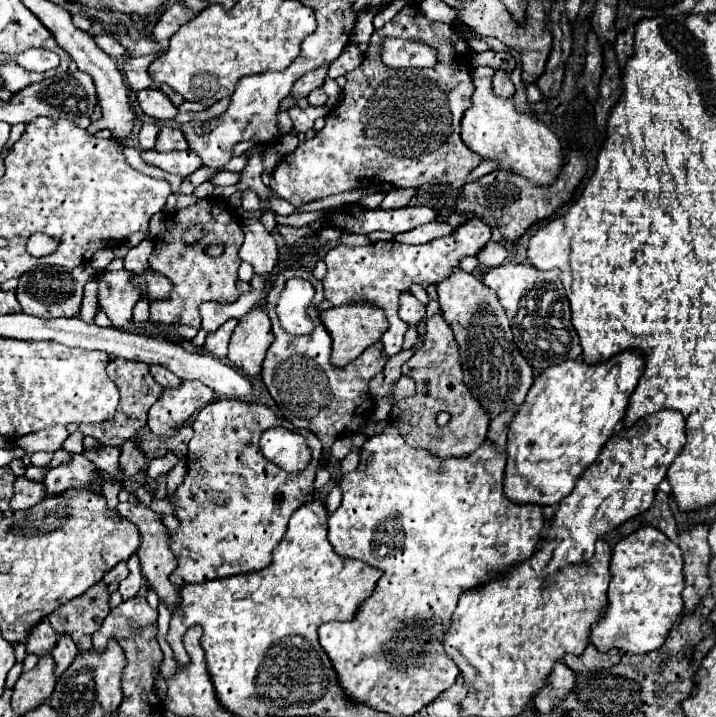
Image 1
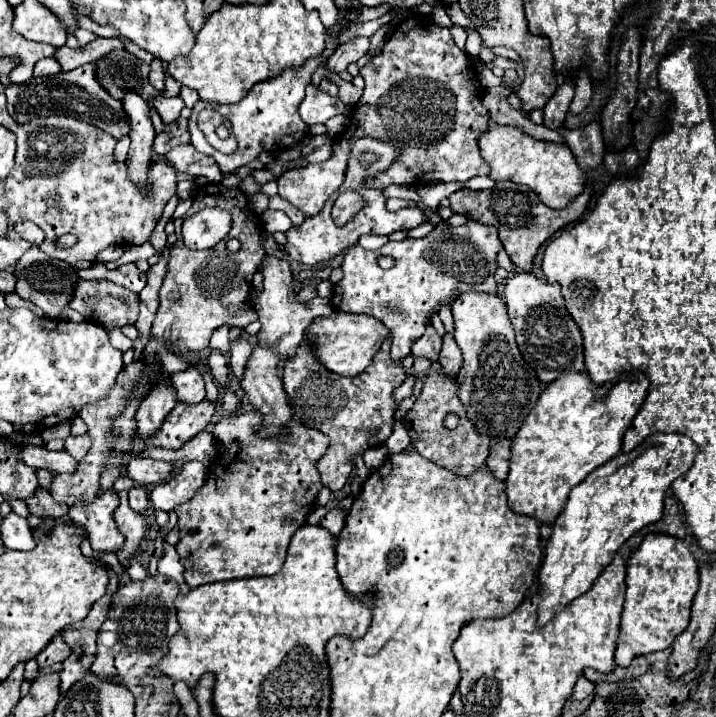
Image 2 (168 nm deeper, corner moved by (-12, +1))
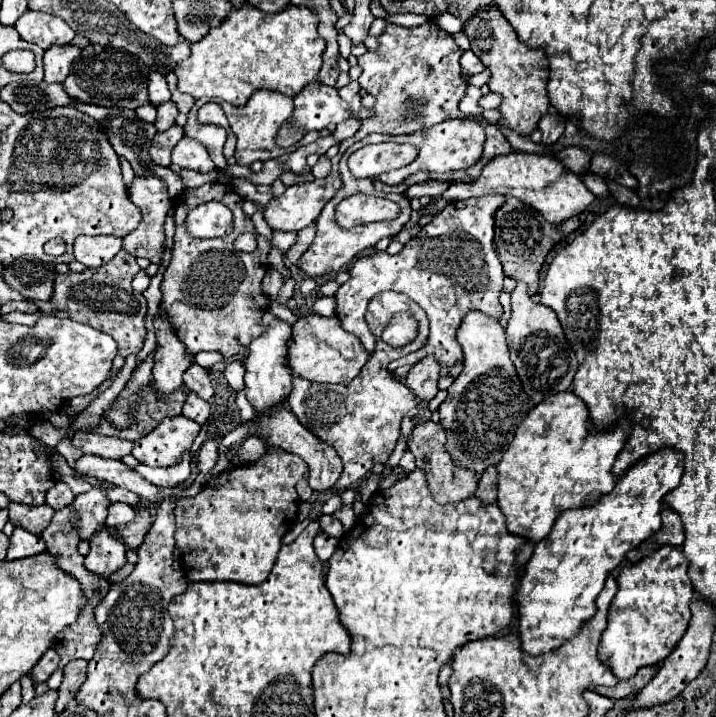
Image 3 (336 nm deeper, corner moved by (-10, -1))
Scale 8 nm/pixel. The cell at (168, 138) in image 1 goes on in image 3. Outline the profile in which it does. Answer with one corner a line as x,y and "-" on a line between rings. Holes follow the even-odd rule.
176,124
172,128
168,128
166,132
158,132
150,146
150,156
152,156
154,164
170,166
170,152
178,144
178,140
182,140
182,136
184,136
184,130

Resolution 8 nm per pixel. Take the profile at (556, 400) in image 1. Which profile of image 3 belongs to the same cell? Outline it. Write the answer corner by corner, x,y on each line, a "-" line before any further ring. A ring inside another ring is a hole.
558,392
548,396
544,402
534,406
524,418
522,426
516,430
516,436
510,448
504,452
502,462
498,464
498,508
506,516
506,528
524,540
540,542
548,536
554,520
572,508
582,508
594,504
602,494
608,494
614,488
612,464
622,450
626,436
630,432
630,422
616,424
614,430
604,434
592,434
588,424
588,408
572,394

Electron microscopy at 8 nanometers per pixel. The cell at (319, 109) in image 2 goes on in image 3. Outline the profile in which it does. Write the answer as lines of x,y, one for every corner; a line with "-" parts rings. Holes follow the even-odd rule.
312,82
298,96
294,96
294,112
286,120
286,124
280,126
276,142
280,144
280,148
290,148
296,142
300,142
306,132
310,132
310,130
324,130
330,124
340,124
340,122
348,120
350,116
352,114
350,114
348,102
344,102
338,96
338,90
334,86
326,86
326,84
320,84
320,82

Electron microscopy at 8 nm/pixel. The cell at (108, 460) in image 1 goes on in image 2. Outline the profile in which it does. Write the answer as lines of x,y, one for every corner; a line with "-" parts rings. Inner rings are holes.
132,456
126,464
126,476
138,484
160,484
172,472
170,462
156,462
152,458

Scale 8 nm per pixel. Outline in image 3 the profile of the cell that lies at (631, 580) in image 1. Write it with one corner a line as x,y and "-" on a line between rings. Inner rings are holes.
662,546
634,566
618,574
618,592
608,614
608,628
598,646
598,658
610,666
618,680
634,676
644,666
662,662
684,636
690,622
690,602
694,598
688,578
688,560
680,548

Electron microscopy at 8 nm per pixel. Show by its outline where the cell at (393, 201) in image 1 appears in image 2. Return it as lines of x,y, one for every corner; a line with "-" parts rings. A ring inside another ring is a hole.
496,182
494,188
490,190
468,190
468,188
460,188
454,194
450,194
450,208
456,214
464,214
472,220
490,224
498,228
500,240
504,250
508,252
510,260
524,272
532,270
532,260
538,252
538,248
560,228
564,228
566,224
578,220
586,206
588,200
592,196
592,188
586,186
582,194
578,194
574,200
570,200
570,204
562,210
554,210
548,208
538,196
536,192
532,192
528,186
524,184
516,184
516,182

